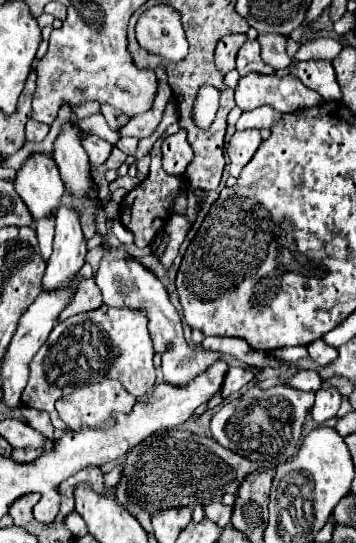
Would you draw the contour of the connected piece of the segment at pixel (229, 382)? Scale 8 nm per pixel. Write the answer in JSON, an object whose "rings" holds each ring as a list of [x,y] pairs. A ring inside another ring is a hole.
{"rings":[[[229,367],[227,377],[223,381],[221,387],[221,397],[229,399],[233,393],[239,393],[247,383],[253,381],[253,373],[249,369],[241,369],[241,367]]]}

